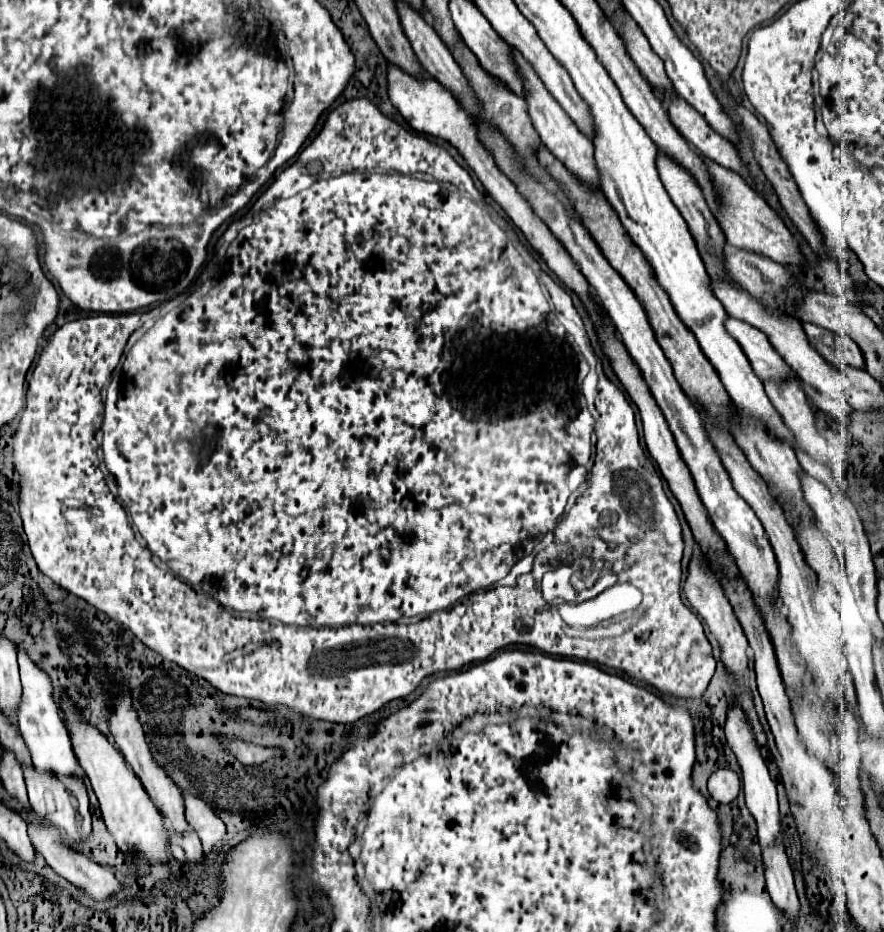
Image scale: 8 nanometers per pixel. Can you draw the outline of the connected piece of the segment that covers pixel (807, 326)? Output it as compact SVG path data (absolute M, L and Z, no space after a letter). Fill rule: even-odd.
M804 323L804 331L808 333L808 341L816 345L816 349L824 355L824 359L828 359L828 363L836 367L852 365L864 369L864 357L848 335L836 335L830 329L822 329L812 323Z

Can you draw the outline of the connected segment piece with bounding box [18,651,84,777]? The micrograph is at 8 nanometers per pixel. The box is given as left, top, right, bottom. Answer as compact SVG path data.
M18 651L18 663L20 663L20 679L22 679L22 703L20 703L20 719L18 727L22 733L22 739L30 751L32 763L36 765L36 771L50 773L50 775L84 775L78 757L72 749L70 733L64 727L64 721L58 713L58 707L52 701L52 683L44 671L40 671L30 657L24 651Z

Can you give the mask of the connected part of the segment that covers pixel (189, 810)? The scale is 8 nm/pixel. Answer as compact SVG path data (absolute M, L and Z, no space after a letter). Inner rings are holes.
M184 793L184 803L186 803L186 821L198 833L204 847L204 855L210 857L212 853L218 853L226 839L226 827L220 821L220 817L216 817L216 813L212 813L212 809L204 805L204 801L192 797L190 793Z

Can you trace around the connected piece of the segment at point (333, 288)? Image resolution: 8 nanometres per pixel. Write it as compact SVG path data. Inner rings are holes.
M360 97L360 99L350 99L350 101L344 101L344 103L342 103L342 105L338 105L338 107L336 107L336 109L332 109L332 111L330 111L330 113L328 113L328 117L326 117L326 121L324 121L324 125L322 125L322 129L320 129L320 133L318 133L318 135L316 135L316 137L314 137L314 139L312 139L312 141L310 141L310 143L308 143L308 145L306 145L306 147L304 147L304 151L302 151L302 153L300 153L300 155L298 155L298 159L296 159L296 161L294 161L294 163L292 163L292 165L290 165L290 167L286 167L286 169L284 169L284 171L282 171L282 173L280 173L280 175L278 175L278 177L276 177L276 179L274 179L274 183L272 183L272 185L270 185L270 187L268 187L268 189L266 189L266 191L264 191L264 193L262 193L262 195L260 195L260 197L258 197L258 201L256 201L256 209L260 209L260 211L258 211L258 213L256 213L256 215L254 215L254 217L252 217L252 223L250 223L250 225L248 225L248 224L249 224L249 222L250 222L250 220L248 220L248 219L245 219L245 218L244 218L244 219L241 219L241 220L238 220L238 221L235 221L235 222L233 222L233 223L232 223L232 224L231 224L231 225L230 225L230 226L229 226L229 227L228 227L228 229L227 229L227 231L226 231L226 232L225 232L225 234L224 234L224 235L228 235L228 236L230 236L230 235L232 235L232 236L231 236L231 237L232 237L232 243L230 243L230 247L228 247L228 251L226 251L226 259L224 259L224 261L220 261L220 263L218 263L218 267L216 267L216 269L218 269L218 271L216 271L216 273L214 273L214 275L210 275L210 277L208 277L208 279L206 279L206 281L204 281L204 283L202 283L202 285L200 285L200 287L198 287L198 289L194 289L194 291L192 291L192 293L190 293L190 295L188 295L188 297L186 297L186 298L185 298L185 299L183 299L183 297L184 297L184 296L178 296L178 297L176 297L176 298L174 298L174 299L170 299L170 300L168 300L168 301L166 301L166 302L164 302L164 303L162 303L162 304L161 304L161 305L159 305L159 306L157 306L157 307L154 307L154 308L153 308L153 309L151 309L151 310L148 310L148 311L145 311L145 312L134 312L134 313L126 313L126 314L118 314L118 315L116 315L116 314L115 314L115 315L114 315L114 314L107 314L107 313L103 313L103 314L102 314L102 313L101 313L101 314L97 314L97 315L94 315L94 316L89 316L89 317L88 317L88 319L78 319L78 321L72 321L72 323L66 323L66 325L62 325L62 327L60 327L60 329L58 329L58 331L56 331L56 333L54 333L54 335L52 335L52 337L50 337L50 339L48 339L48 341L46 341L46 345L44 345L44 349L42 349L42 355L40 355L40 356L39 356L39 359L38 359L38 361L37 361L37 363L36 363L36 367L35 367L35 369L34 369L34 371L33 371L33 373L32 373L32 375L31 375L31 377L30 377L30 383L28 383L28 393L26 393L26 409L24 409L24 411L22 411L22 417L20 417L20 423L18 423L18 429L16 429L16 439L14 439L14 465L16 465L16 471L18 471L18 473L20 473L20 507L22 507L22 509L20 509L20 515L22 515L22 521L24 521L24 533L26 533L26 537L28 537L28 545L30 545L30 551L32 551L32 555L34 555L34 561L36 561L36 563L38 563L38 569L40 569L40 571L42 571L42 573L44 573L44 575L48 575L48 577L50 577L50 579L52 579L52 581L54 581L54 583L58 583L58 585L60 585L60 587L62 587L62 589L66 589L66 591L70 591L70 593L74 593L74 595L76 595L76 597L80 597L80 599L84 599L84 601L86 601L86 603L90 603L90 605L94 605L94 607L96 607L96 609L100 609L100 611L104 611L104 613L106 613L106 615L108 615L108 617L110 617L110 619L114 619L114 621L120 621L120 623L124 623L124 625L126 625L126 627L128 627L128 629L130 629L130 631L132 631L132 633L134 633L134 635L136 635L136 637L138 637L138 639L140 639L140 641L142 641L142 643L144 643L144 645L146 645L146 647L150 647L150 649L152 649L152 651L156 651L156 653L158 653L158 655L162 655L162 657L164 657L164 659L168 659L168 661L172 661L172 663L176 663L176 665L180 665L180 667L184 667L184 669L186 669L186 671L190 671L190 673L194 673L194 675L198 675L198 677L202 677L202 679L206 679L206 681L208 681L208 683L210 683L210 685L212 685L212 687L216 687L216 689L220 689L220 691L222 691L222 693L226 693L226 695L236 695L236 697L244 697L244 699L250 699L250 701L258 701L258 703L264 703L264 705L270 705L270 707L286 707L286 709L288 709L288 711L290 711L290 713L294 713L294 715L298 715L298 717L310 717L310 719L318 719L318 721L330 721L330 723L354 723L354 721L358 721L358 719L362 719L362 717L364 717L364 715L370 715L370 713L374 713L374 711L378 711L378 709L380 709L380 707L382 707L382 705L384 705L384 703L388 703L388 701L392 701L392 699L400 699L400 697L406 697L406 695L410 695L410 693L412 693L412 691L414 691L414 689L416 689L416 687L418 687L418 685L420 685L420 681L422 681L422 679L424 679L424 677L426 677L426 675L432 675L432 673L438 673L438 671L458 671L458 669L460 669L460 667L464 667L464 665L466 665L466 663L476 663L476 661L484 661L484 659L488 659L488 655L492 655L492 653L494 653L494 651L498 651L498 649L502 649L502 647L506 647L506 645L512 645L512 643L526 643L526 645L534 645L534 647L538 647L538 649L540 649L540 651L544 651L544 653L552 653L552 655L562 655L562 657L578 657L578 659L590 659L590 661L596 661L596 663L602 663L602 665L608 665L608 667L614 667L614 669L620 669L620 671L626 671L626 673L628 673L628 675L632 675L632 677L634 677L634 679L638 679L638 681L644 681L644 683L648 683L648 685L652 685L652 687L656 687L656 689L660 689L660 691L664 691L664 693L668 693L668 695L676 695L676 697L698 697L698 695L702 695L702 693L704 693L704 691L706 691L706 687L708 687L708 683L710 683L710 679L712 679L712 675L714 675L714 669L716 669L716 661L714 661L714 657L712 657L712 647L710 647L710 643L708 643L708 639L706 639L706 635L704 635L704 627L702 627L702 623L700 623L700 619L698 619L698 615L696 615L696 613L692 613L692 611L690 611L690 609L688 609L688 607L686 607L686 605L684 605L684 601L682 601L682 589L680 589L680 583L682 583L682 565L680 565L680 561L682 561L682 549L684 549L684 541L682 541L682 529L680 529L680 521L678 521L678 517L676 517L676 511L674 511L674 507L672 507L672 503L670 503L670 501L668 501L668 497L666 497L666 493L664 493L664 487L662 487L662 481L660 481L660 477L658 477L658 473L656 473L656 469L654 469L654 465L652 465L652 463L650 463L650 461L648 461L648 457L646 457L646 455L644 455L644 449L642 449L642 447L640 447L640 443L638 443L638 431L636 431L636 423L634 423L634 411L632 411L632 407L630 407L630 403L628 403L628 401L626 401L626 397L624 397L624 393L622 393L622 391L620 391L620 389L618 389L618 387L616 387L616 385L614 385L614 383L612 383L612 381L610 381L610 379L608 379L608 377L606 377L606 375L604 375L604 371L602 371L602 367L600 367L600 365L598 365L598 363L599 363L599 362L600 362L600 361L601 361L601 360L600 360L600 359L598 359L598 357L597 357L597 356L596 356L596 354L595 354L595 352L594 352L594 350L593 350L593 348L592 348L592 346L591 346L591 343L590 343L590 340L589 340L589 338L588 338L588 336L587 336L587 332L586 332L586 329L585 329L585 326L584 326L584 323L583 323L583 320L582 320L582 317L581 317L581 316L580 316L580 315L579 315L579 313L578 313L578 311L577 311L577 310L576 310L576 307L574 307L574 303L573 303L573 301L572 301L572 297L571 297L571 296L570 296L570 294L569 294L569 293L568 293L568 292L567 292L567 290L566 290L566 289L565 289L565 288L564 288L564 287L563 287L563 286L562 286L562 285L558 285L558 282L557 282L557 281L555 281L555 280L554 280L554 279L552 279L552 277L548 277L548 275L546 275L546 272L545 272L545 271L543 271L543 270L542 270L542 269L541 269L541 266L540 266L540 264L539 264L539 263L538 263L538 261L537 261L537 260L536 260L536 259L535 259L535 258L534 258L534 256L533 256L533 254L532 254L532 252L531 252L531 250L530 250L530 249L529 249L529 248L528 248L528 247L527 247L527 246L525 246L525 245L524 245L524 244L523 244L523 243L522 243L522 242L521 242L521 240L520 240L520 239L519 239L519 237L518 237L518 235L517 235L517 233L516 233L516 231L515 231L515 230L514 230L514 228L513 228L513 227L512 227L512 225L511 225L511 224L510 224L510 223L509 223L509 222L508 222L508 221L507 221L507 220L506 220L506 219L505 219L505 218L503 218L503 217L502 217L502 216L500 216L500 215L499 215L499 214L498 214L498 213L497 213L497 212L496 212L496 211L495 211L495 210L494 210L494 208L493 208L493 207L492 207L492 206L491 206L491 205L489 205L489 204L487 204L487 203L486 203L486 201L485 201L485 198L484 198L484 195L482 195L482 194L481 194L481 193L480 193L480 192L479 192L479 191L478 191L478 190L477 190L477 189L476 189L476 187L475 187L475 185L474 185L474 182L473 182L473 180L472 180L472 178L471 178L471 176L470 176L470 175L468 175L468 171L466 171L466 169L462 169L462 167L460 167L460 165L458 165L458 163L456 163L456 161L454 161L454 159L452 159L452 155L450 155L450 153L448 153L448 151L446 151L446 149L444 149L444 147L442 147L442 145L438 145L438 143L436 143L436 141L432 141L432 139L428 139L428 137L426 137L426 135L418 135L418 133L412 133L412 131L410 131L410 129L406 129L406 127L402 127L402 125L398 125L398 123L396 123L396 121L392 121L392 119L390 119L390 117L386 117L386 115L384 115L384 113L382 113L382 111L380 111L380 109L378 109L378 107L376 107L376 105L374 105L374 103L372 103L372 101L370 101L370 99L366 99L366 97ZM504 249L512 249L512 251L510 251L510 253L508 253L508 261L504 261ZM564 339L565 339L565 342L566 342L566 343L568 343L568 344L569 344L569 345L570 345L570 347L571 347L571 349L564 349L564 346L563 346L563 345L564 345ZM588 364L589 364L589 367L590 367L590 369L591 369L591 368L595 368L595 370L596 370L596 371L598 371L598 372L597 372L597 375L600 375L600 377L598 377L598 383L597 383L597 386L598 386L598 387L597 387L597 393L596 393L596 397L595 397L595 399L596 399L596 409L598 409L598 413L600 413L600 417L598 417L598 421L596 421L596 433L598 433L598 441L596 441L596 444L595 444L595 457L594 457L594 467L592 467L592 468L591 468L591 470L590 470L590 471L589 471L589 472L588 472L588 469L586 469L586 465L588 465L588 461L590 461L590 455L592 455L592 441L590 441L590 437L592 437L592 431L594 431L594 419L592 419L592 415L590 415L590 411L588 411L588 407L586 407L586 399L584 399L584 395L582 395L582 381L584 381L584 377L586 377L586 373L588 373ZM584 481L586 481L586 483L587 483L587 485L588 485L588 487L587 487L587 489L586 489L586 491L585 491L585 492L584 492L584 493L583 493L583 494L582 494L582 495L581 495L581 496L580 496L580 497L579 497L579 498L578 498L578 500L577 500L577 502L576 502L576 503L575 503L575 504L574 504L574 505L573 505L573 507L572 507L572 508L571 508L571 509L570 509L570 510L569 510L569 511L567 511L567 512L566 512L566 513L565 513L565 514L564 514L564 515L563 515L563 517L562 517L562 513L564 513L564 507L566 507L566 503L568 503L568 497L570 497L570 493L574 493L574 491L576 491L576 489L578 489L578 487L580 487L580 485L582 485L582 483L584 483ZM560 517L562 517L562 520L561 520L561 521L560 521L560 522L559 522L559 524L557 524L557 526L556 526L556 528L555 528L555 529L554 529L554 535L555 535L555 536L554 536L554 537L555 537L555 540L557 540L557 541L554 541L554 543L552 543L552 544L551 544L551 545L550 545L550 546L549 546L549 547L547 547L547 549L545 549L545 550L544 550L544 551L542 551L542 552L541 552L541 553L540 553L540 554L537 554L537 555L536 555L536 557L535 557L535 559L534 559L534 563L533 563L533 568L532 568L532 570L531 570L531 572L530 572L530 574L531 574L531 576L532 576L532 578L537 578L537 579L520 579L520 577L518 577L518 578L517 578L517 580L516 580L516 585L514 585L514 587L504 587L504 585L496 585L496 581L500 581L500 579L502 579L502 577L506 577L506 575L508 575L508 573L510 573L510 569L512 569L512 567L514 567L514 565L516 565L516 563L518 563L518 561L520 561L520 559L522 559L522 557L526 557L526 555L530 555L530 553L532 553L532 549L534 549L534 547L536 547L536 543L538 543L538 541L540 541L540 539L542 539L542 537L544 537L544 535L546 535L546 533L548 533L548 531L552 531L552 527L554 527L554 525L556 525L556 523L558 523L558 519L560 519ZM586 547L591 547L591 548L592 548L592 554L591 554L591 567L592 567L592 569L594 569L594 570L595 570L595 569L596 569L596 570L599 570L599 569L600 569L600 570L599 570L599 571L600 571L600 577L601 577L601 576L603 576L603 575L605 575L605 574L606 574L606 573L608 573L608 572L609 572L609 571L613 571L613 572L614 572L614 573L616 573L616 575L618 575L618 580L617 580L617 582L616 582L616 584L615 584L615 585L614 585L614 586L612 586L612 587L611 587L611 588L609 588L609 589L607 589L607 590L605 590L605 591L604 591L604 592L602 592L602 593L601 593L601 594L599 594L599 595L598 595L598 596L597 596L597 597L600 597L600 599L602 599L602 609L606 609L606 611L610 611L610 615L612 615L612 617L610 617L610 619L606 619L606 621L604 621L604 623L600 623L600 625L596 625L596 627L590 627L590 629L586 629L586 630L587 630L587 631L591 631L591 634L602 634L602 633L610 633L610 632L608 632L608 630L606 630L606 628L607 628L607 627L609 627L609 626L611 626L611 625L613 625L613 624L615 624L615 623L617 623L617 622L629 622L629 627L627 627L627 629L625 629L625 630L624 630L624 631L623 631L623 632L621 632L621 633L620 633L620 634L619 634L619 635L618 635L618 637L604 637L604 639L586 639L586 637L572 637L572 635L566 635L566 631L564 631L564 629L562 629L562 627L560 627L560 625L556 625L556 623L560 623L560 619L558 619L558 621L556 621L556 619L554 619L554 613L548 613L548 611L550 611L550 607L548 607L548 605L546 605L546 601L545 601L545 600L544 600L544 598L543 598L543 596L542 596L542 592L541 592L541 589L540 589L540 586L541 586L541 580L542 580L542 578L543 578L543 576L544 576L544 573L546 573L546 572L548 572L548 571L549 571L549 570L551 570L551 569L552 569L552 567L553 567L553 565L552 565L552 564L554 564L554 561L559 561L559 560L560 560L560 557L559 557L559 555L560 555L560 553L561 553L561 552L568 552L568 554L570 554L570 553L571 553L571 550L573 550L573 549L575 549L575 550L576 550L576 551L577 551L577 554L578 554L578 556L582 556L582 555L584 555L584 554L585 554L585 548L586 548Z

